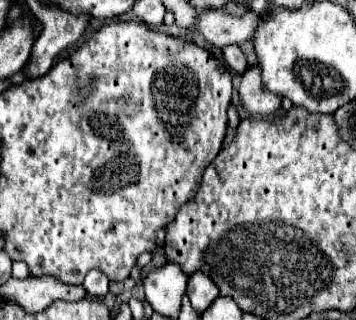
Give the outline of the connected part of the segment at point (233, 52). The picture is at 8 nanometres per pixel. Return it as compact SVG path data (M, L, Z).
M236 45L224 47L224 49L222 49L222 55L224 55L224 61L226 61L236 73L242 75L242 73L246 71L248 63L246 63L246 55L240 51L240 47L236 47Z

